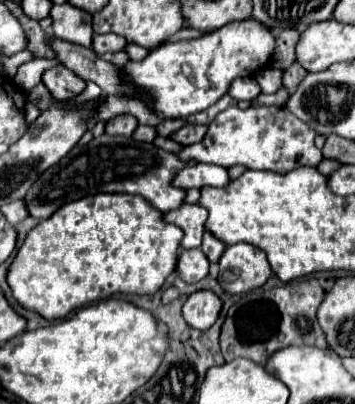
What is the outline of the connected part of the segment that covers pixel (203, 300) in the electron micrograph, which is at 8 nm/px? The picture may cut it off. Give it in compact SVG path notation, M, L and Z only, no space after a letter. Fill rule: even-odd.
M204 289L204 291L192 293L186 299L182 313L184 313L184 319L190 327L204 331L204 329L212 327L220 309L222 309L222 301L218 299L218 295Z

